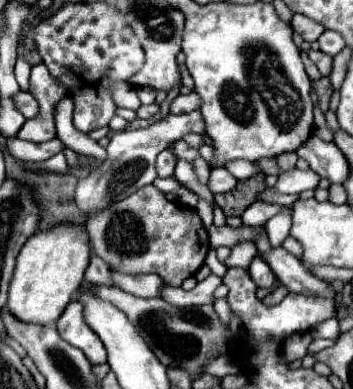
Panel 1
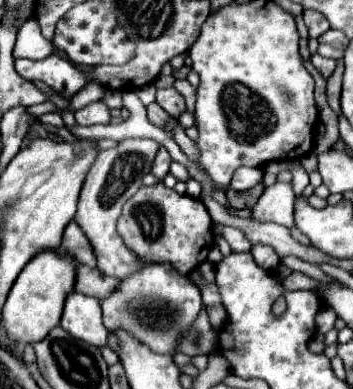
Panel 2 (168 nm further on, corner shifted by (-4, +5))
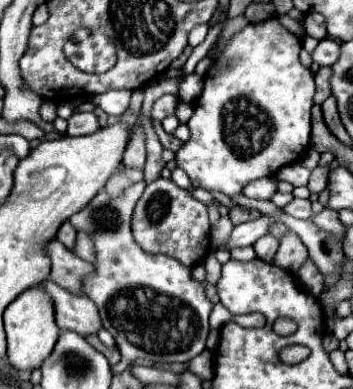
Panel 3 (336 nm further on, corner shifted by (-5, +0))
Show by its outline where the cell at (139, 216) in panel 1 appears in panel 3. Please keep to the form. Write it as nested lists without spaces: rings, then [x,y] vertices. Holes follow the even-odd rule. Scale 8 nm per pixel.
[[[159,177],[145,187],[145,193],[135,205],[131,217],[131,231],[137,245],[147,253],[163,253],[177,259],[185,267],[199,265],[209,251],[209,217],[207,207],[193,199],[189,191],[177,187],[173,181]]]

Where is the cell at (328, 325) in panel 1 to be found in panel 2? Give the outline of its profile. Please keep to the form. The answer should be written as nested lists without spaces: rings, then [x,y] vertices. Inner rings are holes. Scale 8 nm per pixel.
[[[322,308],[316,316],[316,326],[320,334],[326,334],[330,328],[334,328],[334,320],[336,320],[336,312],[332,308]]]

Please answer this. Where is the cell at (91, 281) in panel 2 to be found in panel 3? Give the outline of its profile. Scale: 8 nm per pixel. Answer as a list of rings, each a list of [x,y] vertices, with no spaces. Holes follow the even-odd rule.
[[[57,239],[47,245],[49,257],[51,257],[51,275],[59,287],[67,289],[69,293],[83,295],[83,277],[93,273],[93,265],[79,259],[73,251],[69,251],[63,243]]]

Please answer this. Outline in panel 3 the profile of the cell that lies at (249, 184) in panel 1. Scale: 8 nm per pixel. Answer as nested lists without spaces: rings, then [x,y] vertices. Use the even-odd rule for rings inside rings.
[[[231,207],[229,211],[229,217],[233,221],[233,225],[239,225],[239,223],[245,223],[245,221],[253,221],[257,217],[261,217],[261,213],[257,209],[245,209],[245,207]]]

